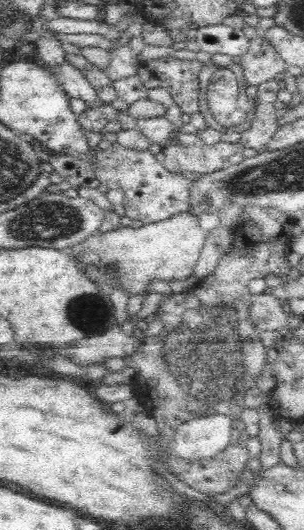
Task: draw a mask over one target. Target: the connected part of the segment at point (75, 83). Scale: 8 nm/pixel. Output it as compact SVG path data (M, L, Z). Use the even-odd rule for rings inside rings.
M63 62L59 67L49 67L48 69L69 97L81 99L88 108L100 104L97 97L98 91L85 78L81 70L71 66L68 62Z

